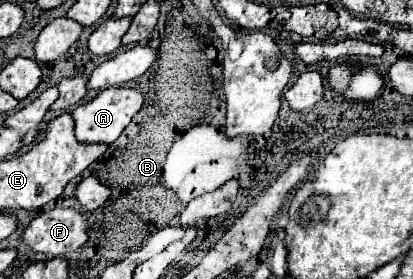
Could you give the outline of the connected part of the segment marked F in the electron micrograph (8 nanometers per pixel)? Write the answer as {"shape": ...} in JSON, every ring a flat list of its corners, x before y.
{"shape":[[54,208,36,216,20,234,20,240,34,252,50,258,78,250,88,240,88,222,74,208]]}

